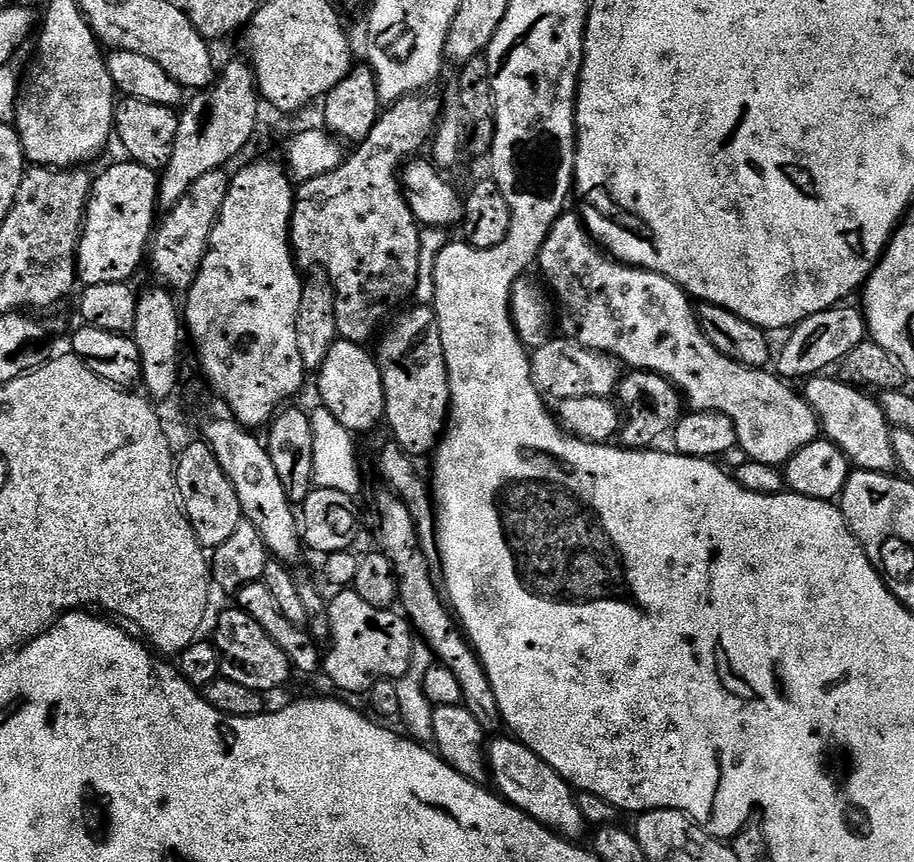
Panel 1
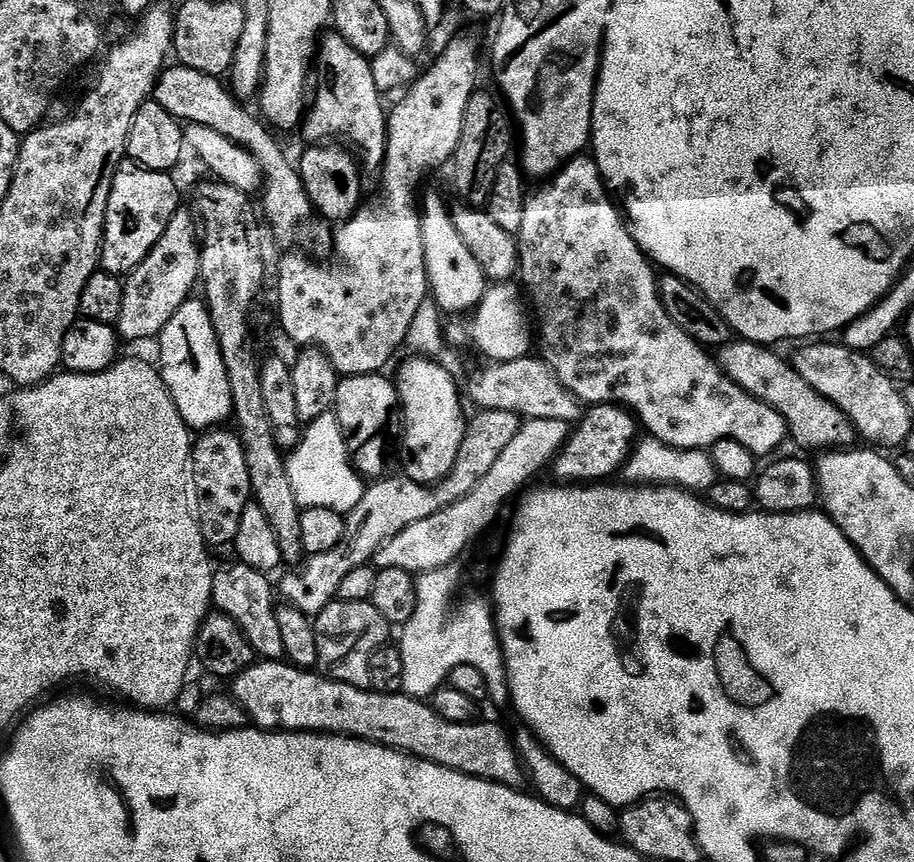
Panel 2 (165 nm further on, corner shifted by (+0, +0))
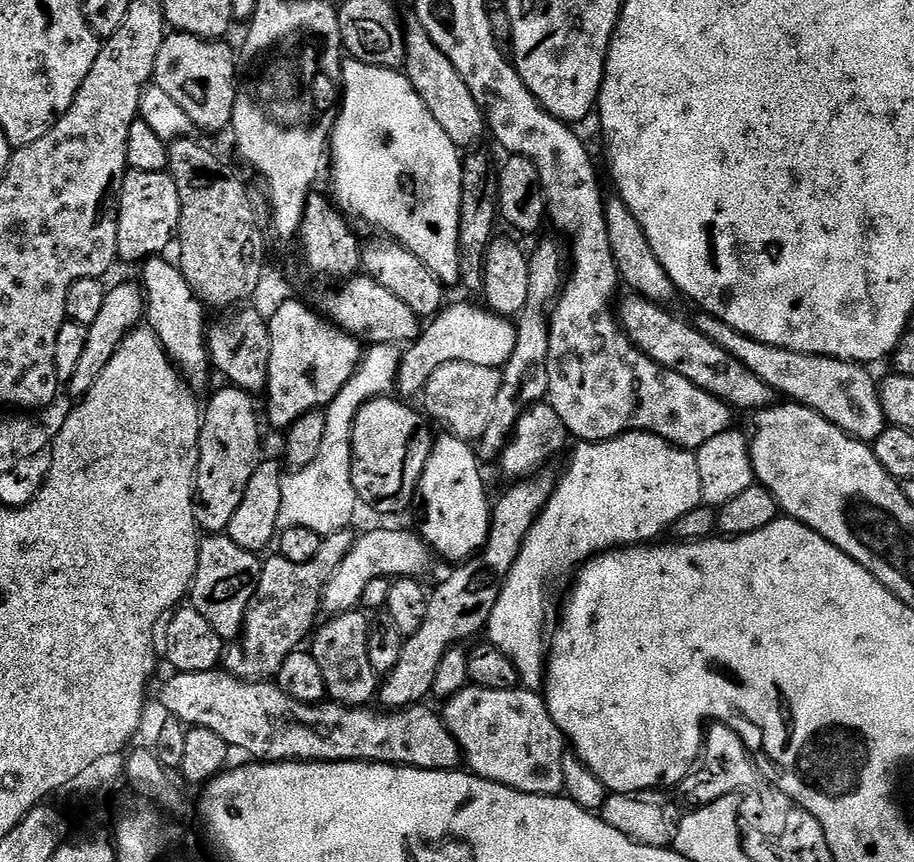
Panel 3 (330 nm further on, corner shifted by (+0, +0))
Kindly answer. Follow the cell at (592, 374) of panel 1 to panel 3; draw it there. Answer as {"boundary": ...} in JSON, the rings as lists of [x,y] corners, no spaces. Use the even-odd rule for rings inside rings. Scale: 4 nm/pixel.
{"boundary":[[[458,361],[446,362],[434,370],[425,383],[422,393],[423,411],[429,417],[432,415],[444,427],[441,429],[447,430],[459,440],[479,441],[486,434],[486,426],[490,426],[490,414],[498,398],[501,379],[502,372],[499,368],[468,365]]]}

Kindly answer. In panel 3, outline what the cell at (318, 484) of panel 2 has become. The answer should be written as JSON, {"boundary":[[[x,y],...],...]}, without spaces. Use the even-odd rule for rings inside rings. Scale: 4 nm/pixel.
{"boundary":[[[373,345],[361,357],[358,370],[325,409],[326,429],[321,449],[309,466],[295,469],[281,477],[282,503],[278,512],[278,530],[308,529],[321,537],[345,531],[359,509],[359,496],[352,480],[352,428],[356,414],[366,402],[389,396],[397,387],[401,349],[395,345]]]}

